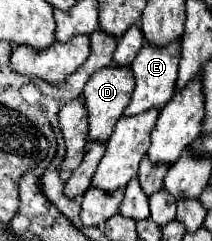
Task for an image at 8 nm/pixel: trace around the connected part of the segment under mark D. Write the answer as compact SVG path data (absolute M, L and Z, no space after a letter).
M103 67L103 71L95 71L83 89L85 105L89 111L89 139L93 141L107 141L115 129L115 123L123 115L127 103L131 101L135 79L131 79L131 67Z

